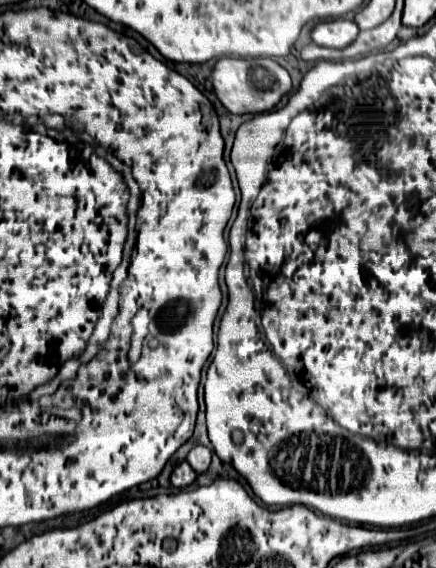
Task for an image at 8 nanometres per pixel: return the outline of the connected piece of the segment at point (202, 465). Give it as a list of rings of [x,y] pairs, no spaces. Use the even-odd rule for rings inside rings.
[[[198,445],[198,447],[194,447],[194,449],[188,453],[186,461],[190,463],[190,467],[192,467],[196,473],[204,473],[204,471],[210,467],[210,457],[212,457],[210,449],[204,447],[204,445]]]

